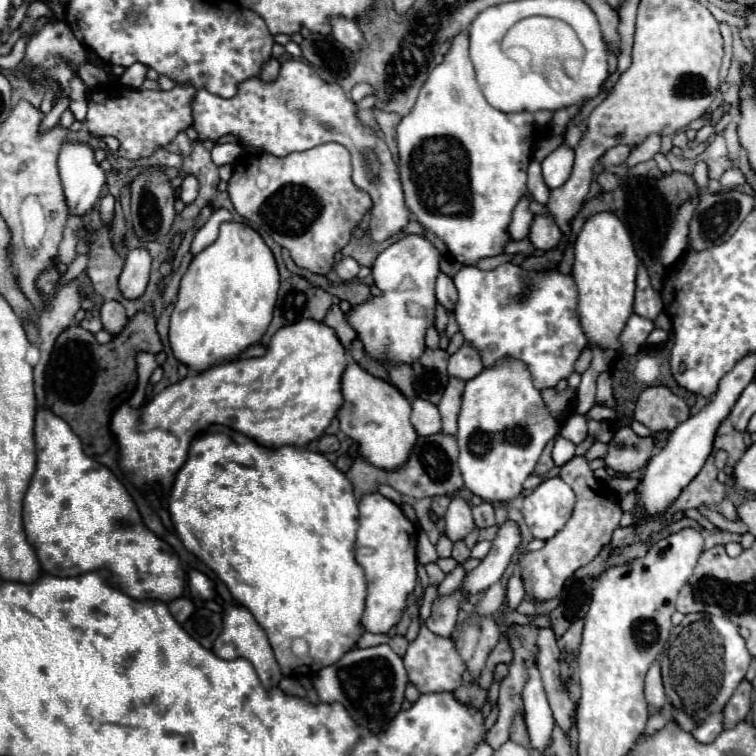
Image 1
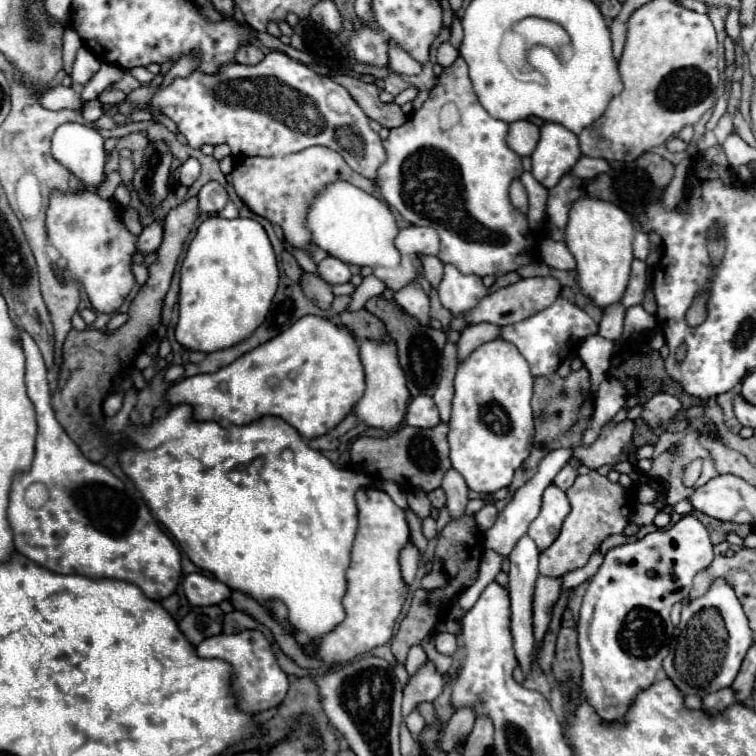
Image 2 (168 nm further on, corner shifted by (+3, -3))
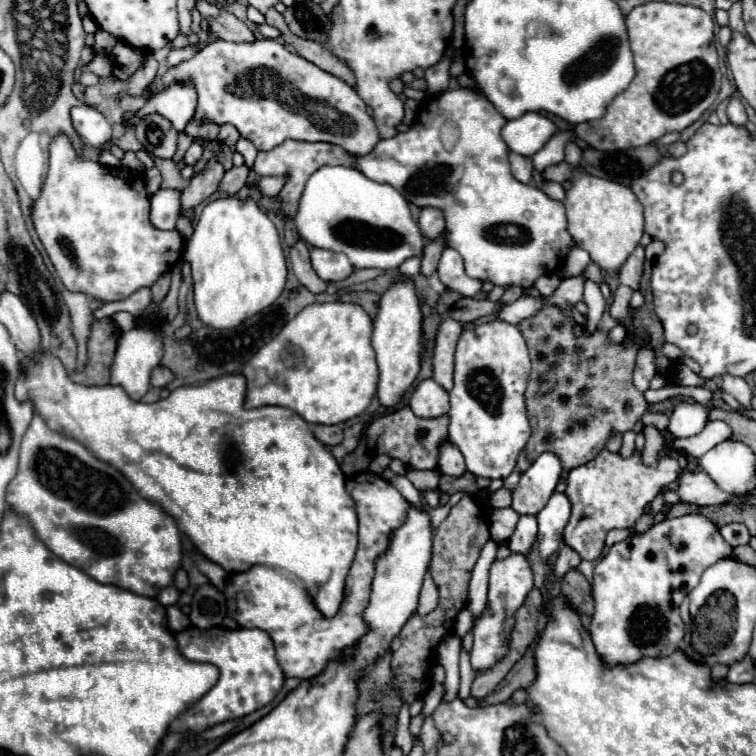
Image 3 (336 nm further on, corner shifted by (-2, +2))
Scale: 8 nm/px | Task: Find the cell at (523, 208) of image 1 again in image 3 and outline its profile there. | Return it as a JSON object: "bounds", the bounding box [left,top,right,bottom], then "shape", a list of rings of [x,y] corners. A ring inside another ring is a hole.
{"bounds":[508,151,534,183],"shape":[[[510,151],[508,161],[510,161],[512,175],[514,175],[518,181],[522,181],[522,183],[530,183],[532,171],[534,171],[532,159],[530,159],[530,157],[524,157],[524,155],[518,155],[518,153],[514,153],[514,151]]]}

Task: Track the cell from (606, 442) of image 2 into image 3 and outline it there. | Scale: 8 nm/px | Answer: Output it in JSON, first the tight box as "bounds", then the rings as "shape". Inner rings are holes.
{"bounds":[516,305,648,473],"shape":[[[546,305],[536,315],[518,323],[518,329],[522,331],[528,343],[530,359],[532,359],[530,381],[524,393],[532,433],[530,433],[526,447],[522,449],[518,457],[518,463],[516,463],[518,473],[524,473],[546,451],[554,453],[560,459],[564,471],[580,467],[592,461],[592,457],[596,457],[600,449],[604,449],[606,439],[612,435],[612,431],[632,429],[634,423],[648,409],[644,395],[632,383],[634,359],[636,359],[638,349],[644,345],[644,341],[632,339],[630,343],[614,345],[608,339],[608,331],[596,329],[592,335],[586,335],[586,333],[574,335],[574,325],[576,323],[568,315],[564,315],[560,307],[554,307],[554,305]]]}

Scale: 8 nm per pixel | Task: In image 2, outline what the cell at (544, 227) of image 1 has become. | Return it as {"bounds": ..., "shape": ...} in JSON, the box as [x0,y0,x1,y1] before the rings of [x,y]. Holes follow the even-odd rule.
{"bounds":[539,236,575,270],"shape":[[[545,236],[539,242],[539,252],[541,252],[541,260],[557,270],[573,270],[575,268],[575,260],[571,256],[571,252],[567,250],[565,242],[555,242],[553,238]]]}

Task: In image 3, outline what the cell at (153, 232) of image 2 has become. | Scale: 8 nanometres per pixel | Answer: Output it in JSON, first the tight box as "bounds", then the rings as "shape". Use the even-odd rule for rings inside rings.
{"bounds":[150,189,180,229],"shape":[[[158,189],[152,195],[152,211],[150,219],[152,225],[158,229],[174,229],[176,221],[180,217],[180,191],[178,189]]]}

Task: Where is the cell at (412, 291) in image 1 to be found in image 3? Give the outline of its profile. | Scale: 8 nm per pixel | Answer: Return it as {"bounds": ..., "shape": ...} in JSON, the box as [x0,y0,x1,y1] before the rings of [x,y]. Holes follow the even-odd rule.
{"bounds":[418,207,446,239],"shape":[[[424,207],[422,213],[420,213],[420,219],[418,219],[418,225],[420,225],[420,231],[424,237],[428,239],[436,239],[444,233],[444,227],[446,227],[446,221],[444,221],[444,215],[440,209],[434,209],[434,207]]]}

